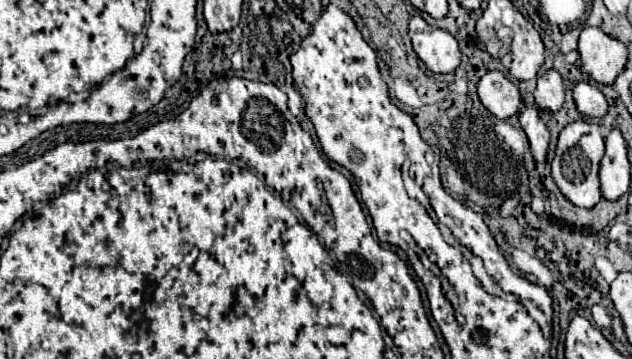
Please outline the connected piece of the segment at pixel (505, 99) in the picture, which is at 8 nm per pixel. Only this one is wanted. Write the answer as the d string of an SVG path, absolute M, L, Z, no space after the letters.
M487 71L477 83L477 95L481 103L499 119L509 119L523 107L521 93L501 71Z

